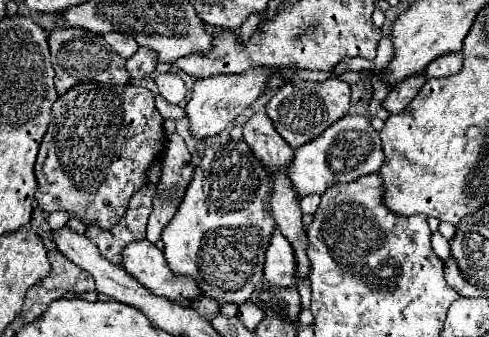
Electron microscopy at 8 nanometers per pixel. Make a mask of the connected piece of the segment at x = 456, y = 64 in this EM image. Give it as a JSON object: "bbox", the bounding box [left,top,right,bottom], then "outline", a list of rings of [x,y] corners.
{"bbox":[425,52,463,78],"outline":[[[455,52],[455,54],[445,54],[445,56],[439,56],[437,60],[433,60],[427,70],[425,70],[425,76],[427,78],[445,78],[445,76],[453,76],[461,70],[463,66],[463,58],[461,58],[461,52]]]}

